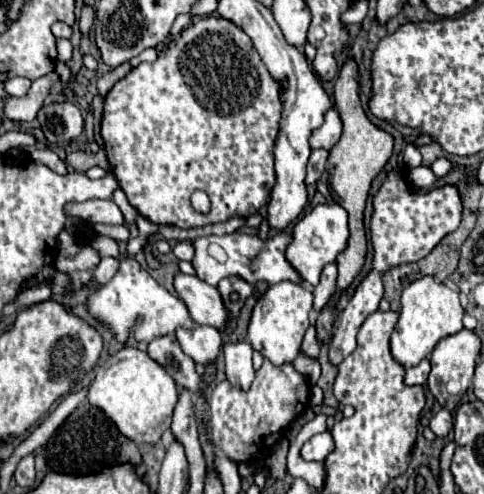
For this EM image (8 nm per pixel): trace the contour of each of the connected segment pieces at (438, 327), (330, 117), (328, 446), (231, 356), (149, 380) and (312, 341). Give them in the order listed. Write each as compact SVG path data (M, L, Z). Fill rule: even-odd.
M421 277L413 283L409 283L401 295L401 311L399 311L399 321L395 325L395 331L391 335L391 355L397 363L401 363L405 369L409 367L415 367L421 359L429 357L431 351L435 349L435 345L443 339L443 337L449 337L457 331L463 329L463 307L459 303L459 293L449 289L447 285L443 283L437 283L433 277Z
M331 107L331 109L325 113L323 125L321 125L319 129L315 129L313 135L311 135L311 139L309 139L311 149L319 149L319 147L331 149L331 147L339 141L341 132L342 123L339 114L336 109Z
M325 431L325 433L313 435L311 441L307 441L303 445L301 455L307 461L325 461L325 457L333 451L333 447L335 447L335 441L331 439L331 433Z
M227 343L225 345L225 363L227 363L227 379L235 389L249 391L255 369L251 365L253 349L249 343Z
M123 347L97 369L87 391L87 401L101 409L127 439L137 445L157 443L171 425L171 415L177 403L177 385L147 353L135 347Z
M311 325L305 333L305 339L303 339L303 345L301 345L301 353L309 359L317 359L319 355L319 343L317 343L317 337L315 337L315 327Z

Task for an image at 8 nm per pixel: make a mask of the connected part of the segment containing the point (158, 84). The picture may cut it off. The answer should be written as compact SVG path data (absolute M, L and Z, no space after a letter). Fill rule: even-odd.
M215 15L189 25L165 45L155 63L139 63L127 77L113 85L105 97L101 137L111 171L129 203L157 225L189 229L231 217L249 217L269 201L275 185L273 147L279 119L279 83L263 67L247 33ZM197 189L205 191L211 199L211 211L207 215L191 207L189 197Z

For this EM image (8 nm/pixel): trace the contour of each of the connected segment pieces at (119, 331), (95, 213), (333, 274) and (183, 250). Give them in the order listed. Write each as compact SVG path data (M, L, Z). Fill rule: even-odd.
M85 231L85 237L79 233L77 235L79 241L89 241L89 245L99 253L99 257L115 257L119 259L119 269L115 273L115 277L103 285L101 289L93 291L87 299L87 311L101 321L119 343L125 343L129 339L129 335L135 337L135 341L153 341L157 337L163 335L171 335L175 333L177 327L193 327L193 319L189 317L189 311L185 307L185 303L177 297L171 295L165 287L161 287L135 259L131 257L121 257L119 251L119 243L111 237L105 235L93 235L89 231Z
M91 199L85 203L67 203L67 215L83 219L87 223L109 223L109 225L125 223L119 207L113 201L103 199Z
M331 263L323 269L321 273L321 281L319 285L313 289L313 295L315 295L315 301L313 301L313 309L315 311L321 311L327 301L331 299L331 295L335 293L335 287L337 287L337 265Z
M179 241L179 243L175 243L173 253L175 253L175 257L177 257L177 259L191 261L191 259L193 259L193 245L191 245L189 241Z

